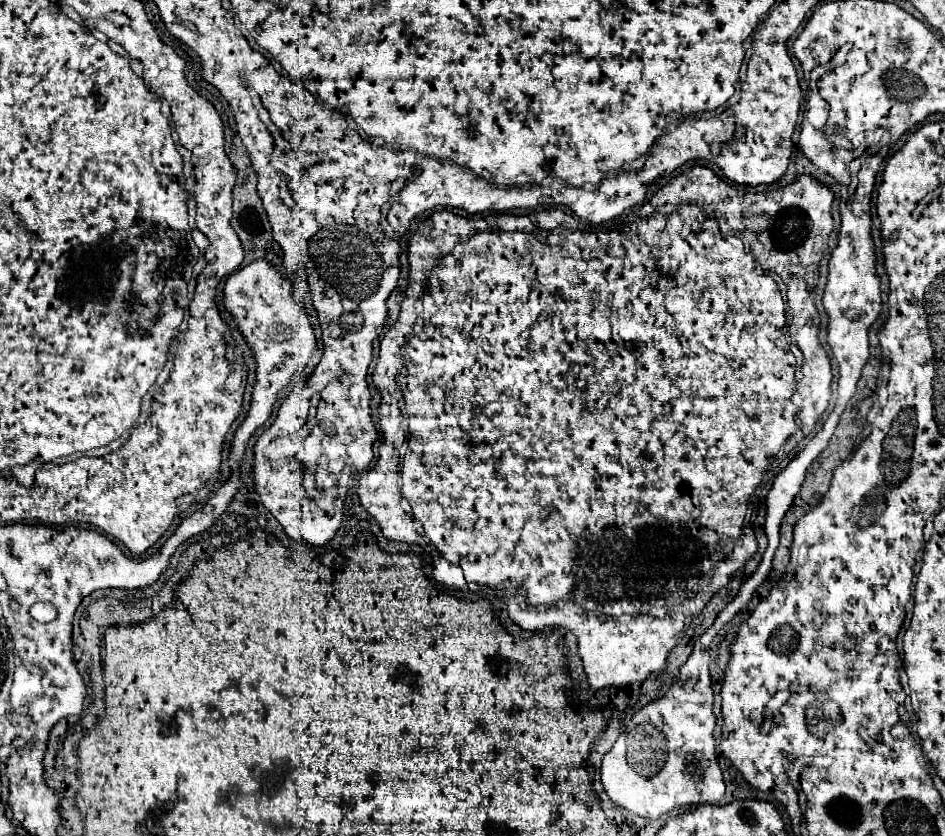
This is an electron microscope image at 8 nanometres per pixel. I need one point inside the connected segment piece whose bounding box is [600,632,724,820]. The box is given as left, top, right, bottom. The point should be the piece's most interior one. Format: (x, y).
(667, 760)

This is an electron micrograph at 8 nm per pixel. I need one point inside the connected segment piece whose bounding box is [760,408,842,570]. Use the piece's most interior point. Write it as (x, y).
(780, 497)

